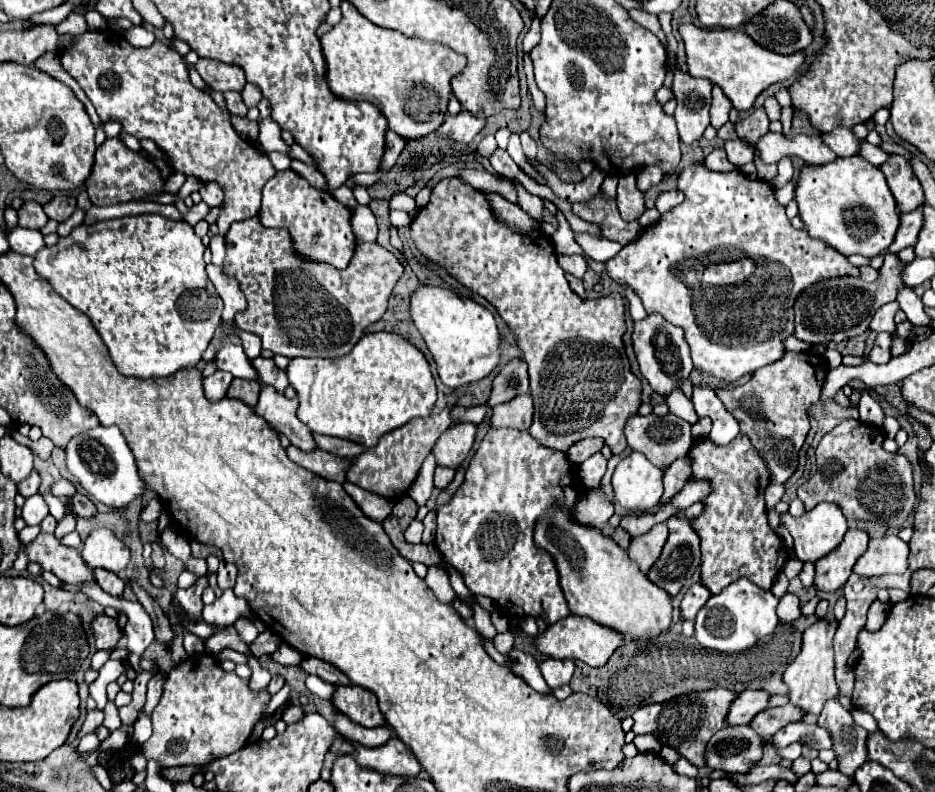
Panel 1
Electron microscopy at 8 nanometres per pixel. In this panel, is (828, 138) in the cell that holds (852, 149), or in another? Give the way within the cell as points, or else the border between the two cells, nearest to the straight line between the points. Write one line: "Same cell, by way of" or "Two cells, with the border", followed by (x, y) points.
Same cell, by way of (841, 143)

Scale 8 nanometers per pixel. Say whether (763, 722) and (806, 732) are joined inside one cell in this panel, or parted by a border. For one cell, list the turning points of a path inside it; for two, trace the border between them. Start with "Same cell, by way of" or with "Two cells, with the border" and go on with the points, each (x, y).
Two cells, with the border (769, 742), (772, 735), (777, 733), (782, 727), (802, 720)

